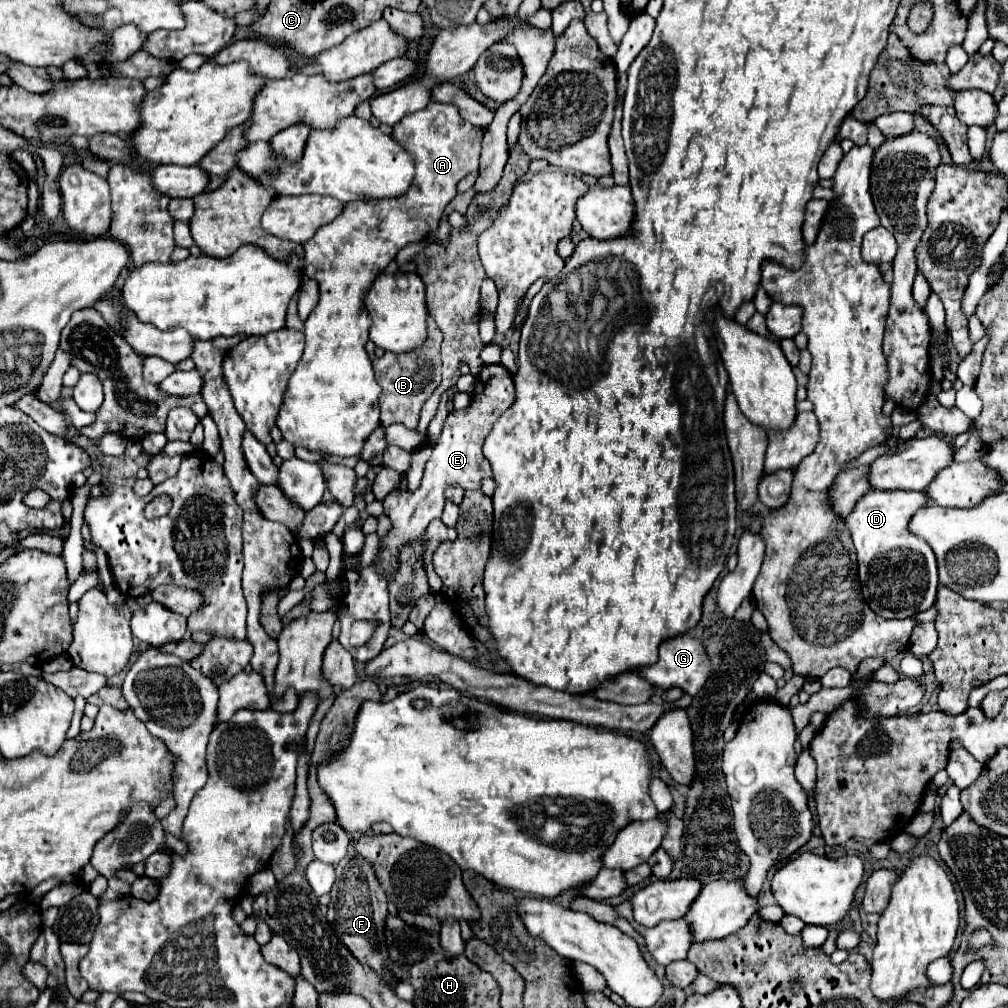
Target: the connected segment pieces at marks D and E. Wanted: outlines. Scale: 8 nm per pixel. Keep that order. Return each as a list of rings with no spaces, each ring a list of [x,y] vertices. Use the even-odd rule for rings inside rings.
[[[870,490],[844,518],[858,556],[862,596],[878,616],[908,618],[930,608],[936,600],[938,570],[934,552],[906,528],[910,516],[914,516],[922,504],[928,504],[924,492]]]
[[[486,364],[474,382],[472,402],[464,410],[452,410],[444,422],[444,430],[434,446],[434,452],[424,468],[422,484],[416,492],[400,492],[398,488],[392,490],[384,500],[384,512],[392,520],[392,532],[380,540],[380,564],[378,568],[390,578],[396,570],[396,556],[400,544],[408,544],[416,540],[426,526],[442,516],[444,510],[444,492],[450,486],[460,486],[464,490],[480,490],[482,480],[492,476],[490,462],[482,454],[482,444],[492,430],[494,422],[514,404],[514,380],[512,374],[502,364]]]

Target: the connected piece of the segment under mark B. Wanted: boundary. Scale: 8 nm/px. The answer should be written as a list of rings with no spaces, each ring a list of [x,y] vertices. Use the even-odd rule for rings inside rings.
[[[428,318],[428,338],[422,348],[418,348],[412,354],[386,352],[382,358],[376,358],[372,362],[374,372],[376,372],[376,380],[382,386],[382,394],[378,398],[382,426],[390,426],[390,424],[398,422],[410,430],[416,428],[422,404],[432,396],[432,392],[440,384],[440,344],[442,344],[442,334],[438,332],[438,326],[434,324],[434,320]]]

